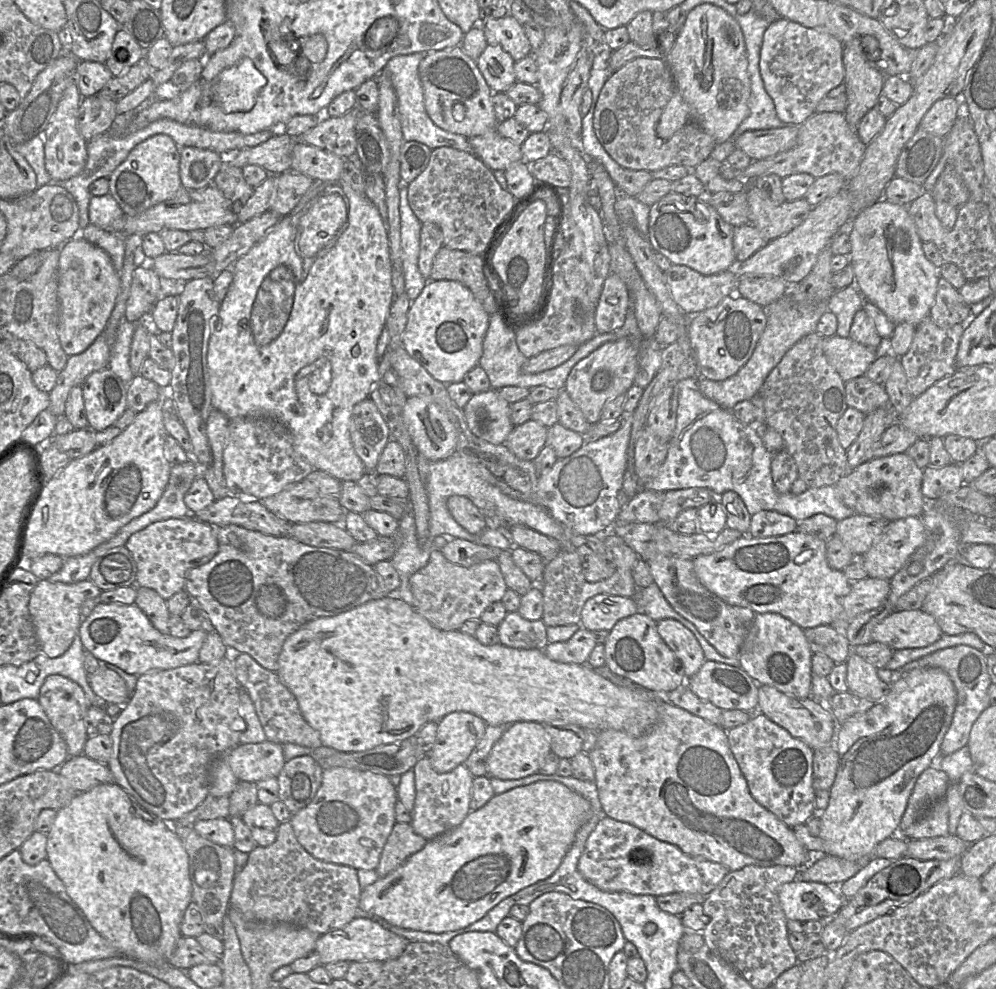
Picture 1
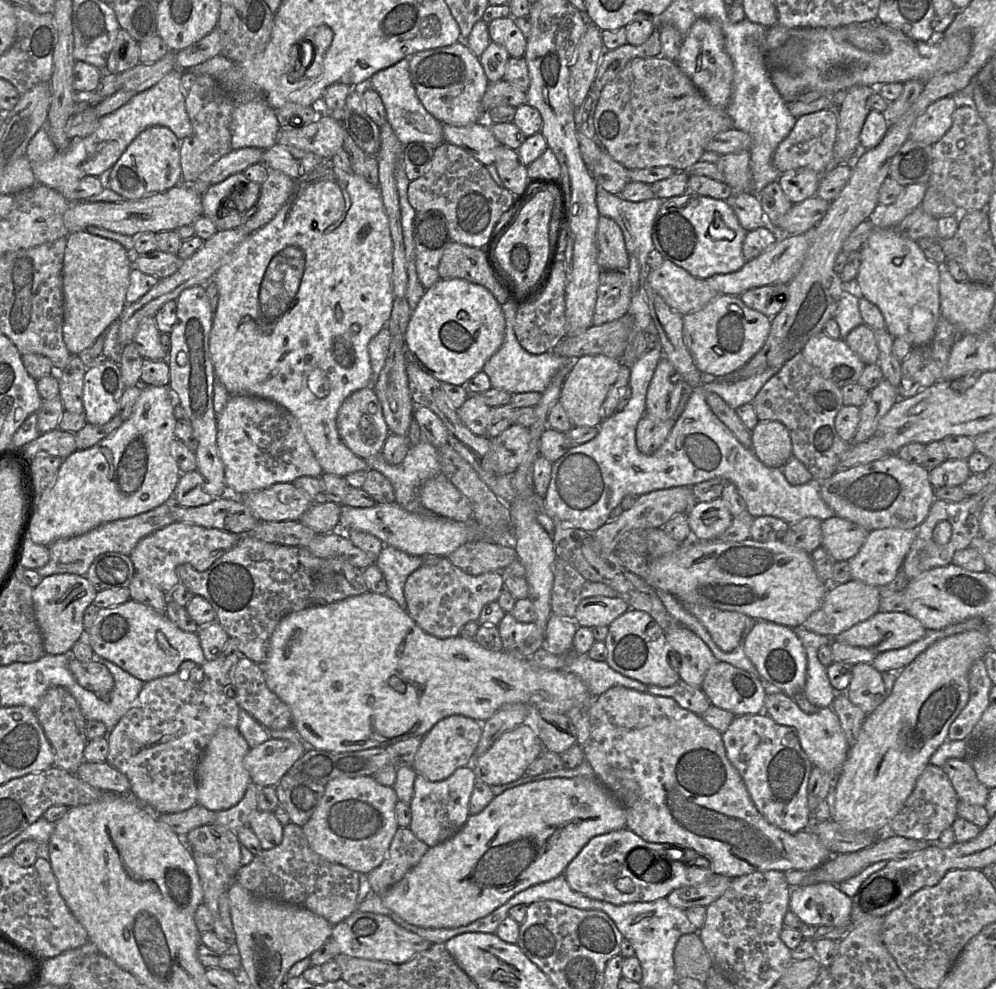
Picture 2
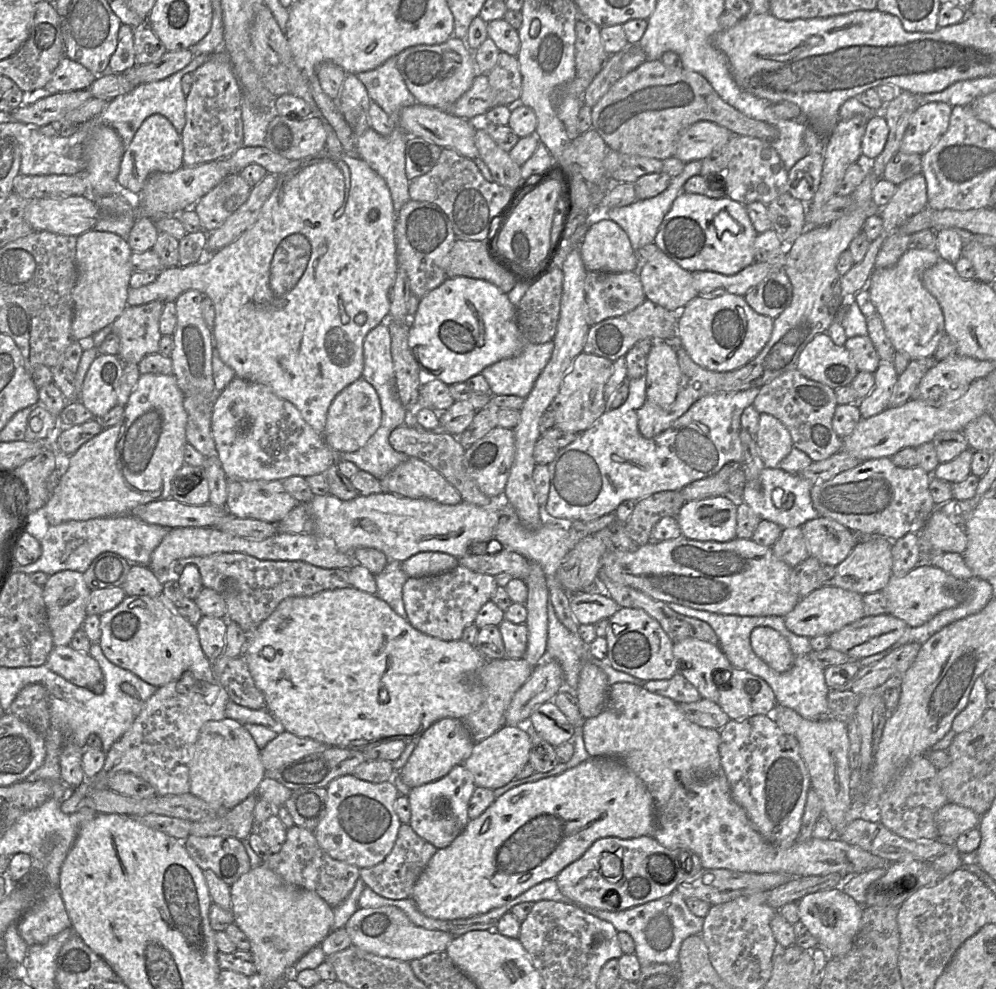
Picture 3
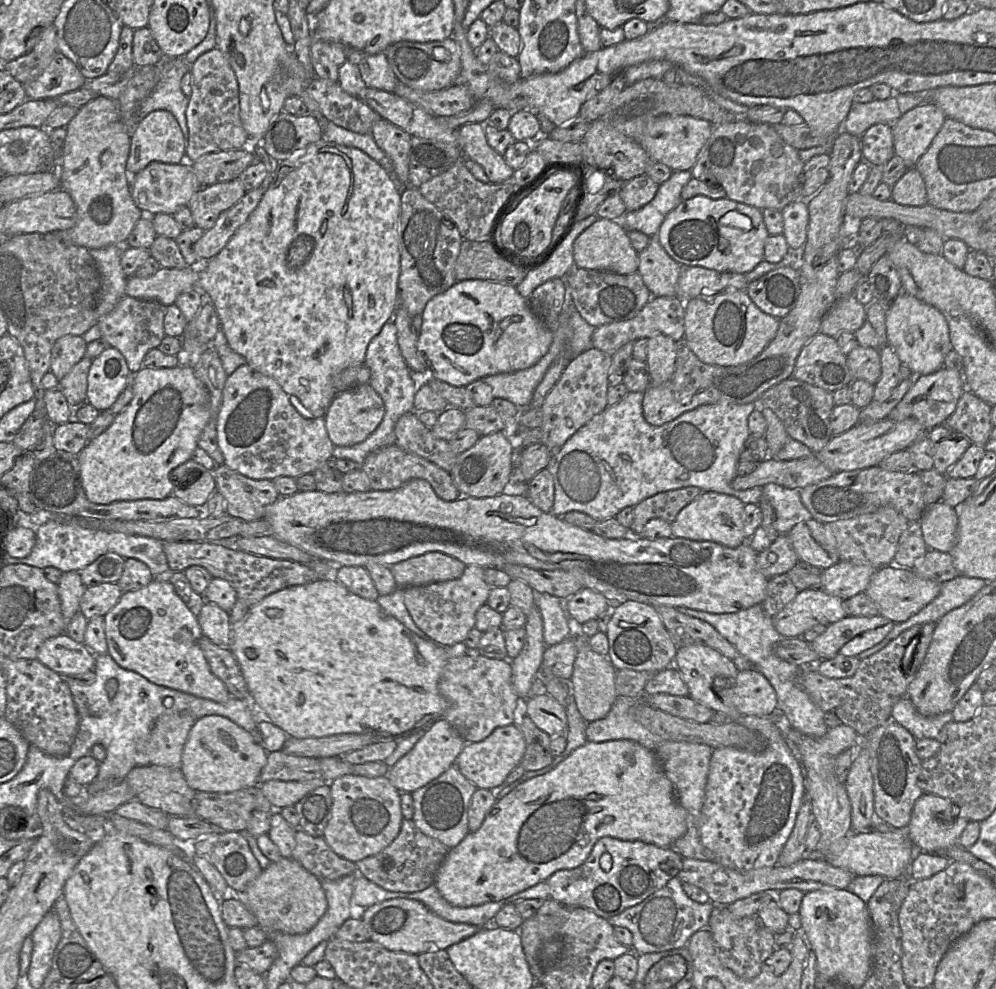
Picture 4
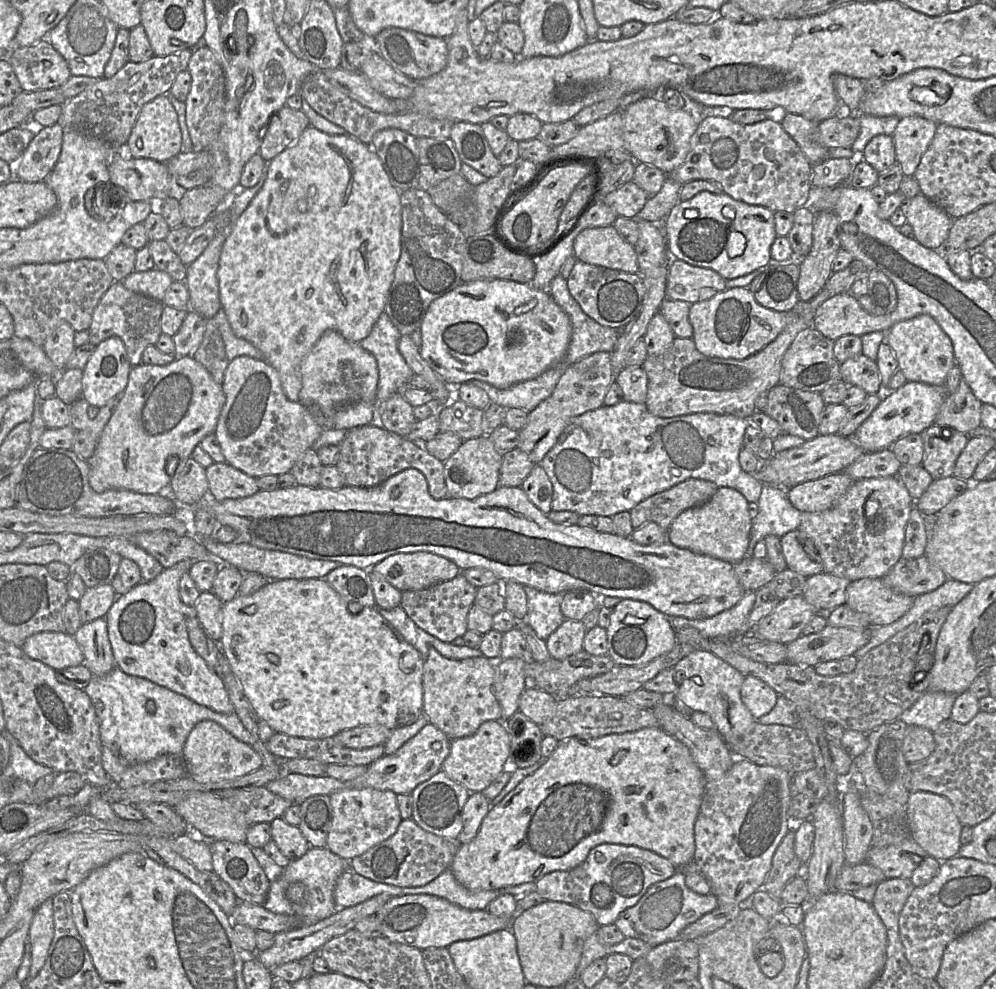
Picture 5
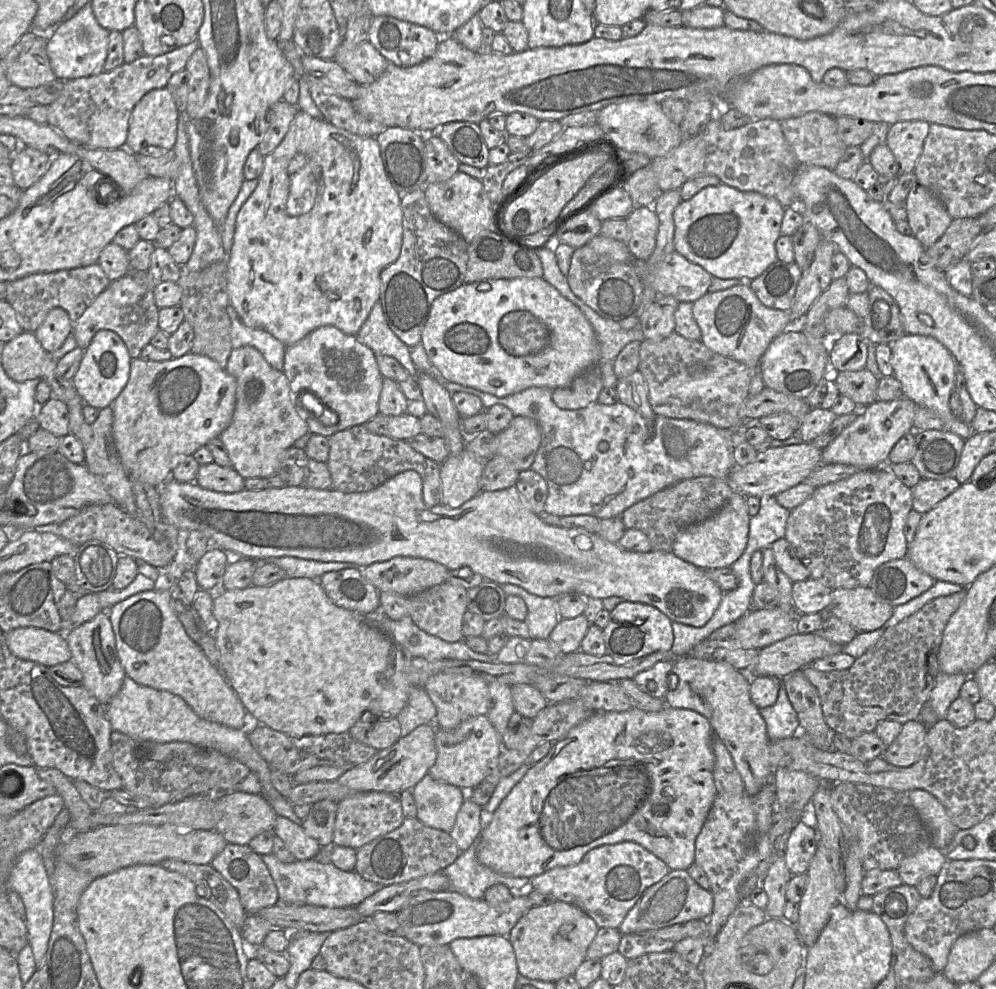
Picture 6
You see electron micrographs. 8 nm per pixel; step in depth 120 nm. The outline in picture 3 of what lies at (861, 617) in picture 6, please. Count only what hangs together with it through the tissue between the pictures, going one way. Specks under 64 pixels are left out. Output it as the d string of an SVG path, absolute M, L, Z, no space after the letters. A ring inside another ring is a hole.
M920 563L901 577L892 575L882 592L888 602L889 614L903 620L909 627L917 627L939 612L965 601L970 595L967 580L956 578L930 563Z

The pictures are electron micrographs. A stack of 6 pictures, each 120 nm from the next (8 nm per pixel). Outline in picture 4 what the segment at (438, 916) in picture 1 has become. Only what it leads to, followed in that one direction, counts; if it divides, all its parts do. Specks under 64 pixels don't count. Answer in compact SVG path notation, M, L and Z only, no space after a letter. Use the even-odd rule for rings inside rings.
M626 739L600 743L587 741L550 772L527 780L510 791L505 797L497 800L487 812L481 827L475 832L469 832L458 845L448 851L437 871L434 885L443 898L453 906L471 907L499 902L539 882L546 881L556 871L573 869L582 865L588 858L595 843L602 837L613 837L623 841L642 841L662 848L671 847L686 832L686 820L687 812L678 802L674 787L654 752L635 741Z

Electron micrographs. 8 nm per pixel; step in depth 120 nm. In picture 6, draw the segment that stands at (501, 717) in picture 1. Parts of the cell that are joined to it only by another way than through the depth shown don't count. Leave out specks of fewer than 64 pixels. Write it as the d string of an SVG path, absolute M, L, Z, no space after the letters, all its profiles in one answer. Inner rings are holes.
M285 577L267 586L250 585L244 589L234 590L219 588L214 594L213 614L218 621L215 640L220 651L222 673L244 705L250 718L250 724L265 725L291 737L344 733L348 732L365 711L383 719L397 717L408 702L412 685L407 679L406 666L413 657L409 657L389 634L369 622L363 615L332 602L319 580Z

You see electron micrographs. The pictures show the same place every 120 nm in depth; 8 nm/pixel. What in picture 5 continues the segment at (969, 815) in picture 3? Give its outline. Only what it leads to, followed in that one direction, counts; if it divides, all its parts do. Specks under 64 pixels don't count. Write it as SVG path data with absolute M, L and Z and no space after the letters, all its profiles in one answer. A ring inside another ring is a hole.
M927 791L910 792L906 804L906 823L910 836L929 856L939 861L958 856L963 825L946 797Z

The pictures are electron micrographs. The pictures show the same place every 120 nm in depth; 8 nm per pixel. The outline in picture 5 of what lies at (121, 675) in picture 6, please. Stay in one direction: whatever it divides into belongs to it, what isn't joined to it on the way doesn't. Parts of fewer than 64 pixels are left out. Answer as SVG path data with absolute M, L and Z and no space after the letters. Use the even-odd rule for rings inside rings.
M105 618L82 624L73 637L83 651L84 665L93 676L106 676L116 667Z

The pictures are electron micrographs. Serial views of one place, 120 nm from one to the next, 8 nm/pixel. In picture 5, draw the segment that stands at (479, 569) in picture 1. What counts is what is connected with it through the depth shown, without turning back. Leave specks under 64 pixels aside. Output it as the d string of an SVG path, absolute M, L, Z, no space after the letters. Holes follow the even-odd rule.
M460 573L452 580L443 581L422 590L402 591L400 605L424 631L444 642L459 642L468 631L467 616L475 603L477 589Z

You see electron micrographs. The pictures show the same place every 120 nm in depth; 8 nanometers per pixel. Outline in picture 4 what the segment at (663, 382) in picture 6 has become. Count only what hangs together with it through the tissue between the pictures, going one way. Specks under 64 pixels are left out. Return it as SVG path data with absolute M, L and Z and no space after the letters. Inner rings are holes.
M843 234L822 247L812 264L798 263L800 292L791 311L779 320L774 339L755 358L736 366L718 366L701 362L683 338L675 342L676 360L672 377L660 385L651 384L643 392L643 416L647 423L661 426L701 405L757 402L772 386L792 377L795 362L804 345L819 333L822 318L838 299L836 283L838 255L844 246Z

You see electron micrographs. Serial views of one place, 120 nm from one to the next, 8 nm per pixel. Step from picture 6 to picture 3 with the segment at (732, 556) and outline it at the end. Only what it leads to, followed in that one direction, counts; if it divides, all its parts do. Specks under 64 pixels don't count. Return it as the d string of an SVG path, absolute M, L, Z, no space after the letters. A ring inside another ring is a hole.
M719 495L686 502L676 519L685 538L728 542L736 538L737 509L731 497Z

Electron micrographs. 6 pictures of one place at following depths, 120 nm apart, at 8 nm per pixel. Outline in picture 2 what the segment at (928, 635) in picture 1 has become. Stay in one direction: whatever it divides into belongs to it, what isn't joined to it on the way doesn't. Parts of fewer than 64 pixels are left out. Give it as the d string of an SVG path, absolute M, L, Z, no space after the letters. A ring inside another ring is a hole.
M877 612L868 620L860 622L838 634L832 641L854 647L862 647L875 653L900 649L921 639L926 633L922 623L907 612Z

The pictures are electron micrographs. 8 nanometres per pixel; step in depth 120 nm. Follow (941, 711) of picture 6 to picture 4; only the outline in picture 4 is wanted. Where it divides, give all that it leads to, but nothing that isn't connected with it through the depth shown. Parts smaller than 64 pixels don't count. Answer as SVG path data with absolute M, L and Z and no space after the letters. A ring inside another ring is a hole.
M908 697L899 699L892 708L891 720L907 729L916 739L937 739L941 728L953 720L951 711L935 716L921 715Z

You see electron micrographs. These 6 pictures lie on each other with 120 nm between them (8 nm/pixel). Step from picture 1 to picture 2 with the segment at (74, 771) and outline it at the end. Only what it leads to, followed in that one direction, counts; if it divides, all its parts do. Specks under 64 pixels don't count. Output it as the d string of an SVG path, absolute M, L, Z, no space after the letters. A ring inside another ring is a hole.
M84 761L75 772L87 784L104 792L130 794L130 781L123 773L108 762L93 763Z

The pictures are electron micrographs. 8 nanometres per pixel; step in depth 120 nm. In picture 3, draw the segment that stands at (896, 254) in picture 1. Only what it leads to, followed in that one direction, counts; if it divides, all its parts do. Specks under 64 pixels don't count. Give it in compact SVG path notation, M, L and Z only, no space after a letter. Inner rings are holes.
M910 247L895 265L888 268L875 269L866 285L869 297L882 320L886 336L891 341L895 351L907 354L910 359L934 356L941 337L946 333L945 319L941 306L922 282L924 271L934 266L939 260L937 251Z

